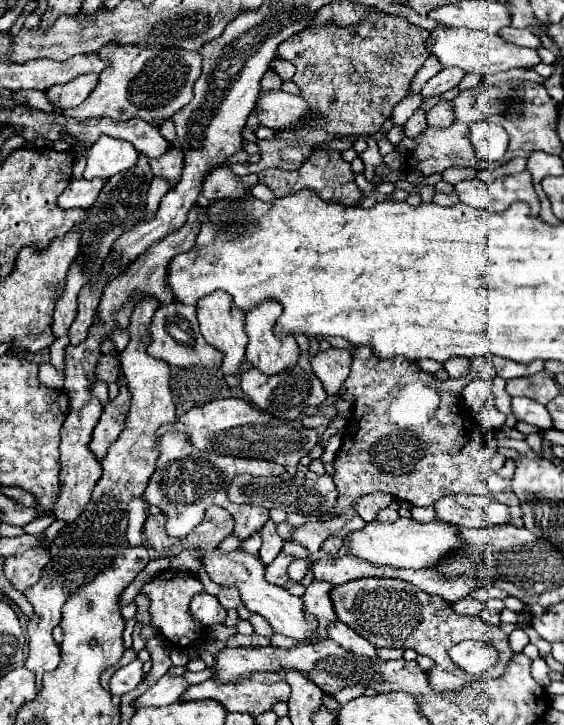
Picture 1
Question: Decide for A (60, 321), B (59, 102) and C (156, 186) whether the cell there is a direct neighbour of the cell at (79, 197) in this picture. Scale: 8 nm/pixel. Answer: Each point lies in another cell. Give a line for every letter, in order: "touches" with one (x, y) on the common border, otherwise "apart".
A: touches (97, 196)
B: apart
C: apart

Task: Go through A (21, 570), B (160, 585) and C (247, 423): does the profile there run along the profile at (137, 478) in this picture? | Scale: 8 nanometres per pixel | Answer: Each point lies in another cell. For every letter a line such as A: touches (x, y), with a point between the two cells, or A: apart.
A: touches (41, 572)
B: apart
C: touches (164, 424)

